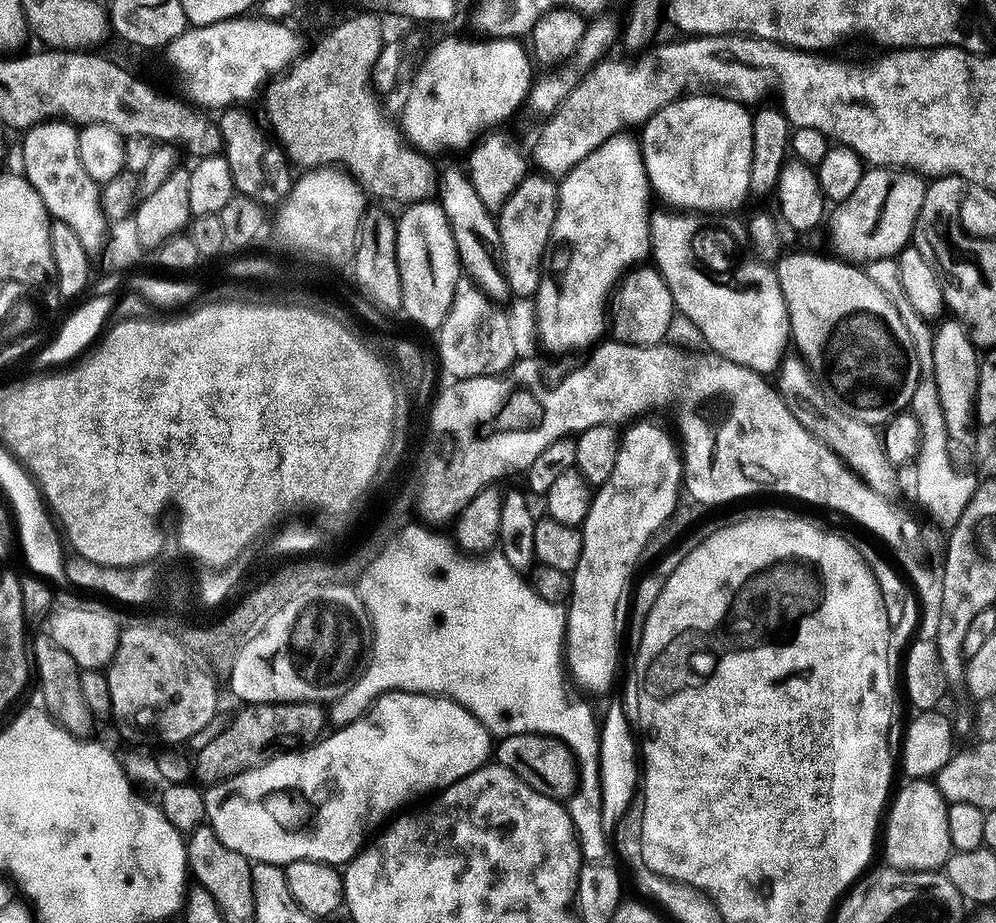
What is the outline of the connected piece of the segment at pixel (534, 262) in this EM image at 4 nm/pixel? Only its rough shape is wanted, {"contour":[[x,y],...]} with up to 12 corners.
{"contour":[[529,174],[499,210],[509,293],[532,298],[557,185]]}

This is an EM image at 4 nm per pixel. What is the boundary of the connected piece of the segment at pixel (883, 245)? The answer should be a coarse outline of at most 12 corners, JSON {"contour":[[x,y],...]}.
{"contour":[[869,167],[833,210],[848,262],[909,247],[925,177]]}

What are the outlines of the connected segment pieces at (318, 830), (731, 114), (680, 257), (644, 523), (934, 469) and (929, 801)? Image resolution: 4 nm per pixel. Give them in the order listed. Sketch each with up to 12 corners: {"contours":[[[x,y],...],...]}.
{"contours":[[[386,692],[203,793],[249,862],[344,866],[489,763],[458,702]],[[685,94],[638,136],[651,191],[716,214],[750,196],[753,113]],[[653,211],[654,267],[717,356],[761,374],[790,344],[778,284],[692,268],[692,214]],[[623,429],[570,574],[566,668],[616,680],[616,615],[682,496],[677,441]],[[933,375],[908,408],[920,426],[916,496],[951,526],[976,493],[960,471]],[[928,778],[893,795],[887,867],[927,874],[954,849],[948,801]]]}

